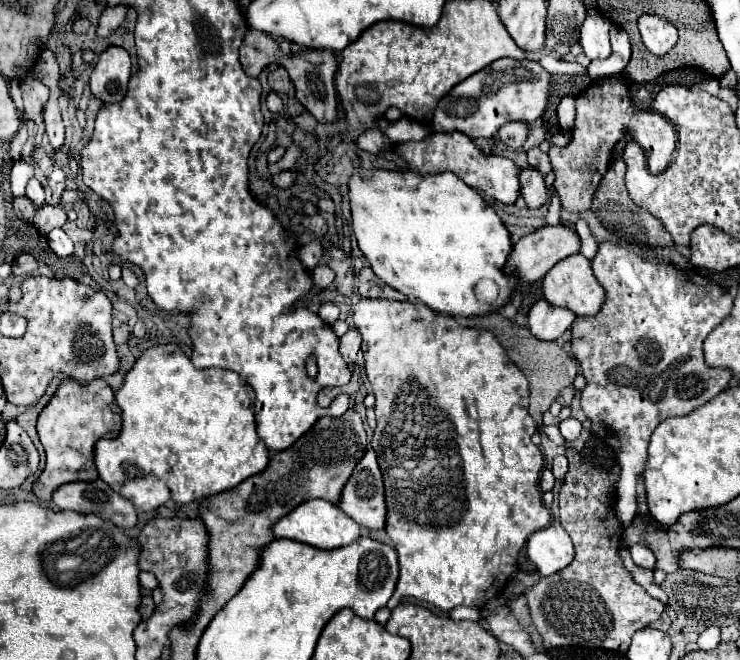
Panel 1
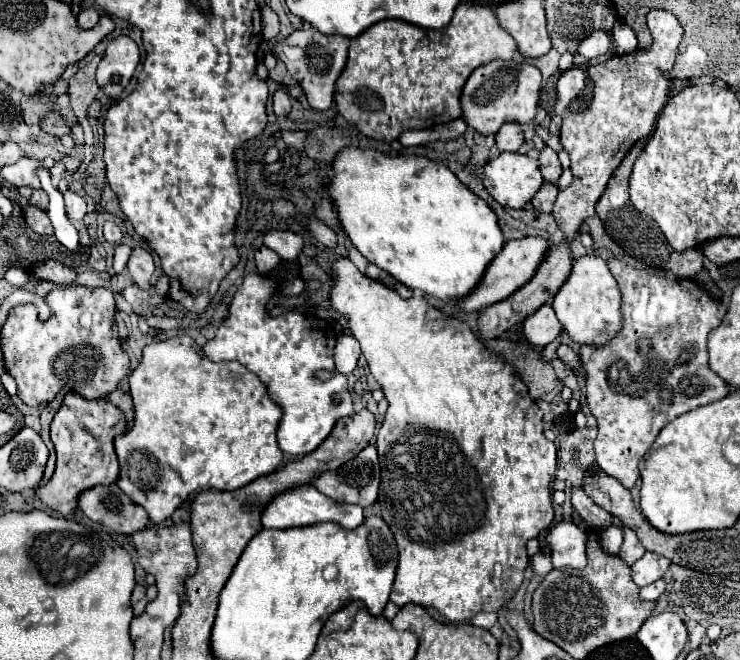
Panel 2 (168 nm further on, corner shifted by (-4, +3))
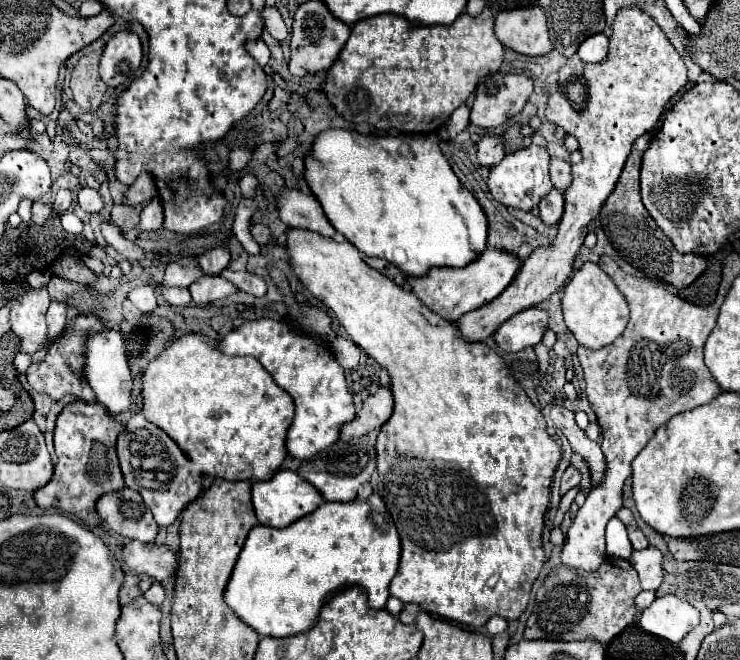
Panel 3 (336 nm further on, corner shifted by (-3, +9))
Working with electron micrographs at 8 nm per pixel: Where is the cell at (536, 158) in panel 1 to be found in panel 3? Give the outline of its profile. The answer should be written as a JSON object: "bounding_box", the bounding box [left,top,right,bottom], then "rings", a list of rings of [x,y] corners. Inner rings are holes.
{"bounding_box":[549,157,571,191],"rings":[[[551,157],[551,163],[549,163],[549,175],[551,175],[551,181],[553,181],[553,187],[563,191],[565,187],[569,187],[571,183],[571,165],[567,161],[561,161],[557,157]]]}

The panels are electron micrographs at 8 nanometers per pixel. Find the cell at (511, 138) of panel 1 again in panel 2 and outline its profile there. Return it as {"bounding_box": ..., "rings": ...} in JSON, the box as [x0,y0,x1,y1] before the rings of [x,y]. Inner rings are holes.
{"bounding_box":[494,123,524,153],"rings":[[[504,123],[498,133],[494,135],[494,141],[496,141],[496,147],[504,153],[504,151],[518,151],[520,145],[524,143],[524,133],[520,129],[520,125],[516,123]]]}

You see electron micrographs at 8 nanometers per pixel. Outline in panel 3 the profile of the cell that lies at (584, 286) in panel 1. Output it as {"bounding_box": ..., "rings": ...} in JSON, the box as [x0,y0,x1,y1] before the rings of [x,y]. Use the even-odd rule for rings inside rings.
{"bounding_box":[561,261,629,349],"rings":[[[591,261],[583,263],[581,269],[563,287],[561,311],[567,329],[575,335],[579,345],[589,349],[601,349],[613,343],[623,333],[629,321],[629,307],[625,297],[621,297],[621,291],[611,281],[611,277],[597,263]]]}

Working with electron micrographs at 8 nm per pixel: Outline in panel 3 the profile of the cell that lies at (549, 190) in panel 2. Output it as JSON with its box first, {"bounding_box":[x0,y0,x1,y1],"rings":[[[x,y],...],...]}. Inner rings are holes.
{"bounding_box":[539,187,563,225],"rings":[[[553,187],[547,195],[543,195],[539,203],[539,215],[543,223],[551,225],[551,223],[559,223],[561,213],[563,213],[563,193]]]}

